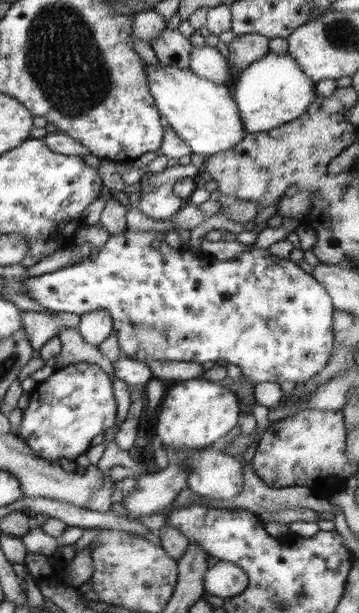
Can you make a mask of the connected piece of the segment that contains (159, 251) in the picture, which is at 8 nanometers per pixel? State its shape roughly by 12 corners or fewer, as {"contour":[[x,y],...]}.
{"contour":[[112,234],[27,277],[53,312],[107,310],[131,360],[304,384],[333,305],[269,249]]}

